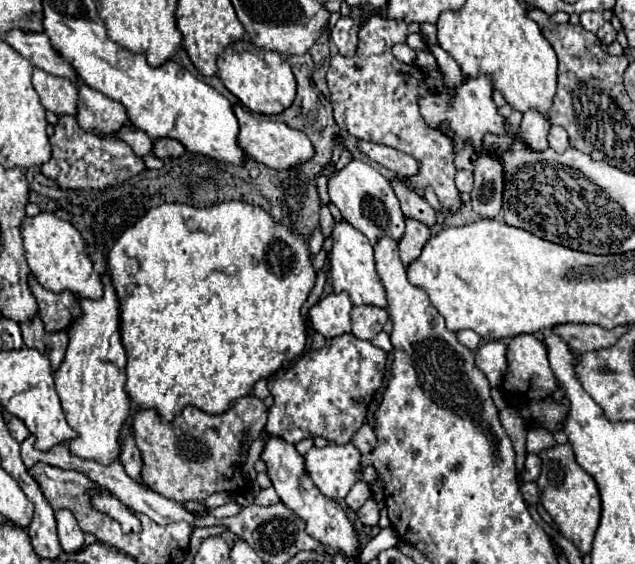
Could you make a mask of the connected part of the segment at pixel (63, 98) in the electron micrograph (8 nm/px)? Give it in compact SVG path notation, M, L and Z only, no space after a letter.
M34 69L32 85L48 111L56 115L76 115L78 87L70 79L54 77L42 69Z

